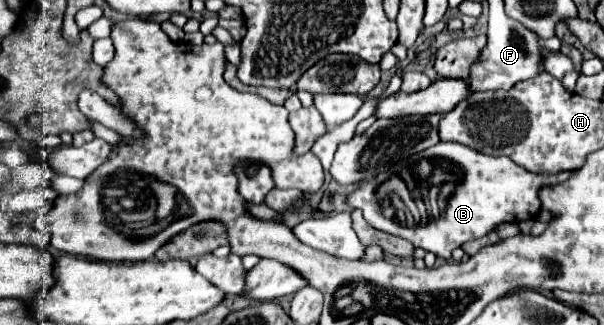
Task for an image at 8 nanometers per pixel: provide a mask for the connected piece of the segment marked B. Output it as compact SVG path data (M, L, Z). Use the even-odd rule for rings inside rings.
M439 143L431 149L423 151L423 159L447 159L447 167L451 173L455 173L457 181L453 183L451 191L445 191L445 201L437 203L437 211L425 211L425 217L417 209L415 201L411 199L403 179L399 175L391 175L385 181L379 183L378 180L363 181L358 184L357 189L349 195L347 203L355 209L361 209L365 220L385 233L409 239L417 247L423 247L437 257L449 259L451 251L461 247L463 243L471 239L485 237L491 233L497 225L501 223L519 223L535 217L541 209L539 201L539 187L543 183L561 183L571 177L569 173L557 173L557 175L537 175L527 169L521 169L521 165L513 163L509 157L491 157L477 153L475 149L469 149L467 145L457 145L457 143ZM385 209L391 209L391 217L383 215Z

